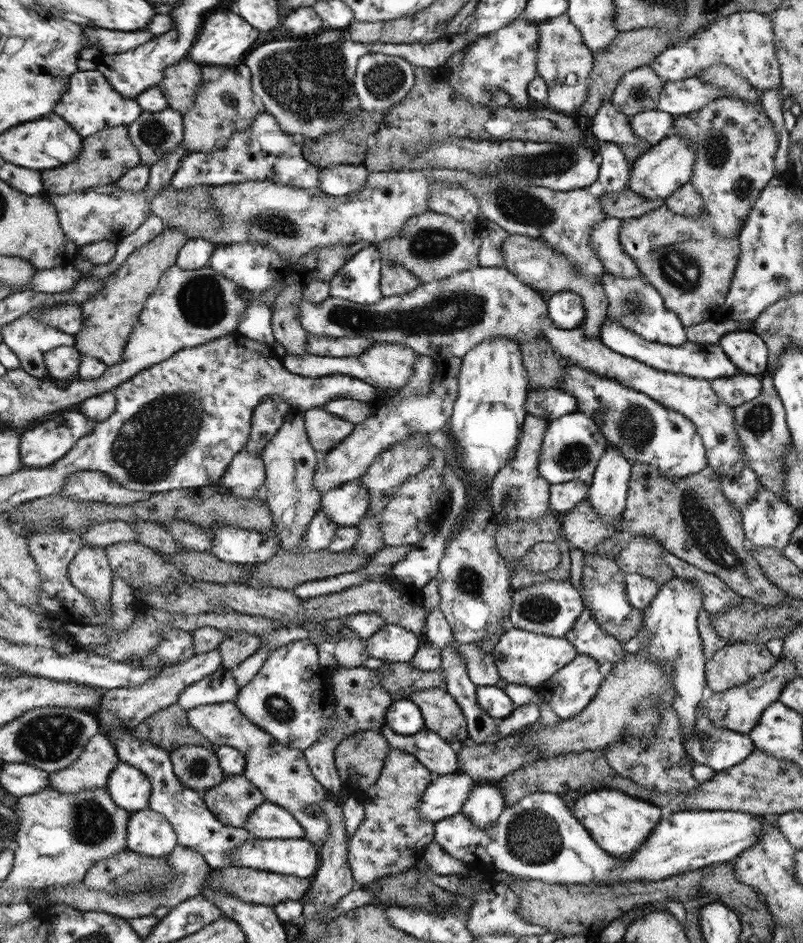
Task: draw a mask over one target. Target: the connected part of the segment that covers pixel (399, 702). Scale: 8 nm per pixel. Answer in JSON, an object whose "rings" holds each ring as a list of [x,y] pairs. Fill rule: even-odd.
{"rings":[[[407,698],[394,699],[385,714],[385,722],[396,734],[411,735],[425,730],[421,710]]]}

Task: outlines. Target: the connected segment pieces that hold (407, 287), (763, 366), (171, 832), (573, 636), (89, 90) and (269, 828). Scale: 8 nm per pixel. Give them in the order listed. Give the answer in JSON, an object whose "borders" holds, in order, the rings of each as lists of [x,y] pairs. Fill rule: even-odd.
{"borders":[[[[381,260],[381,290],[386,297],[400,296],[420,286],[420,280],[402,266]]],[[[736,329],[720,338],[718,345],[746,375],[768,372],[769,349],[761,335],[748,329]]],[[[148,808],[129,818],[128,850],[165,858],[177,846],[177,831],[165,815]]],[[[588,608],[565,638],[577,648],[578,654],[594,658],[599,664],[615,664],[626,654],[622,644],[598,626]]],[[[99,70],[78,71],[73,74],[67,92],[63,95],[54,112],[62,116],[82,138],[93,136],[114,126],[130,125],[141,116],[140,103],[126,98],[113,89],[113,85]]],[[[266,800],[249,814],[243,827],[258,840],[304,839],[305,835],[305,830],[288,810]]]]}

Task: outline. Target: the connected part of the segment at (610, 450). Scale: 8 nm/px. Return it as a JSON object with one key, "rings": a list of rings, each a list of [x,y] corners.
{"rings":[[[609,445],[597,464],[593,481],[588,484],[587,500],[601,517],[613,523],[622,520],[631,477],[630,462],[617,448]]]}

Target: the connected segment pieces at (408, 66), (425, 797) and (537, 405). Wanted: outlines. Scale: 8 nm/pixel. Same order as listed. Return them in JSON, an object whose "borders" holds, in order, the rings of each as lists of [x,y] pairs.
{"borders":[[[[378,52],[361,56],[353,80],[361,108],[380,113],[387,113],[397,102],[402,101],[415,84],[416,67],[408,59]]],[[[464,772],[439,775],[421,796],[419,809],[424,820],[436,824],[460,813],[476,784],[476,780]]],[[[533,388],[529,391],[525,406],[529,414],[547,419],[549,422],[579,411],[577,398],[556,388]]]]}

